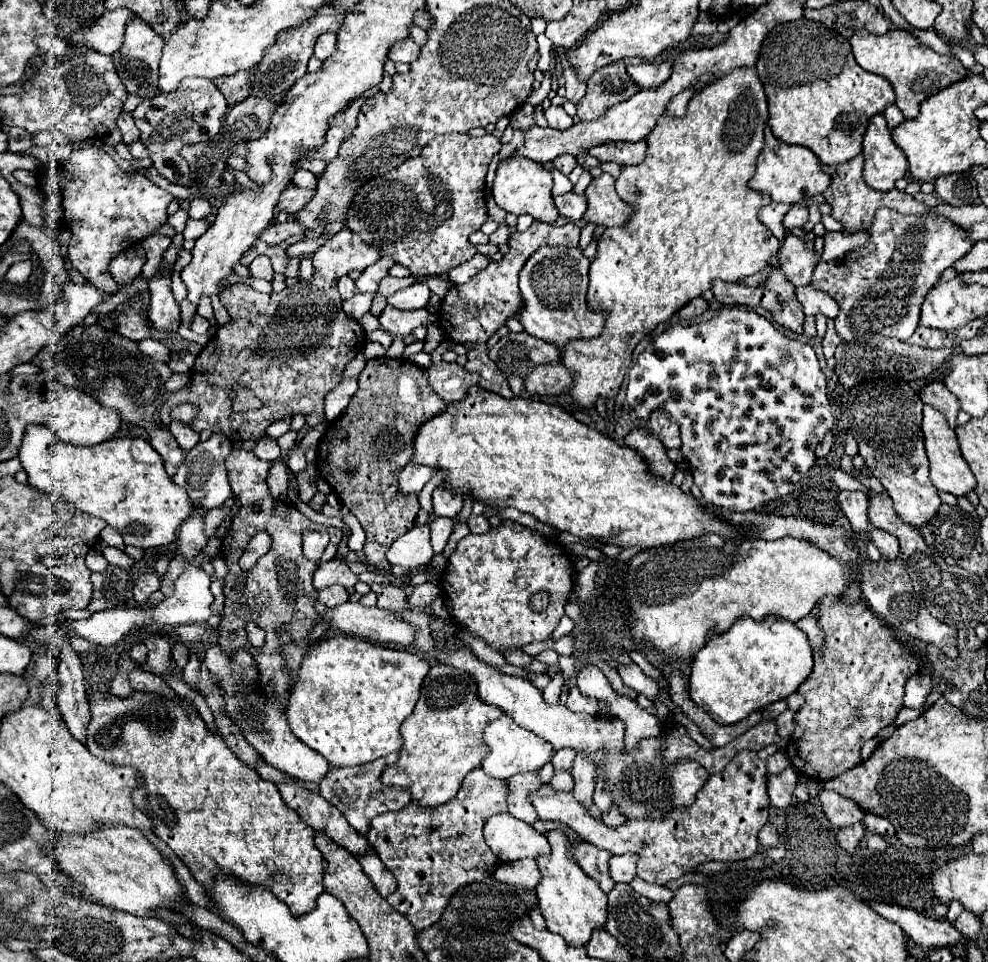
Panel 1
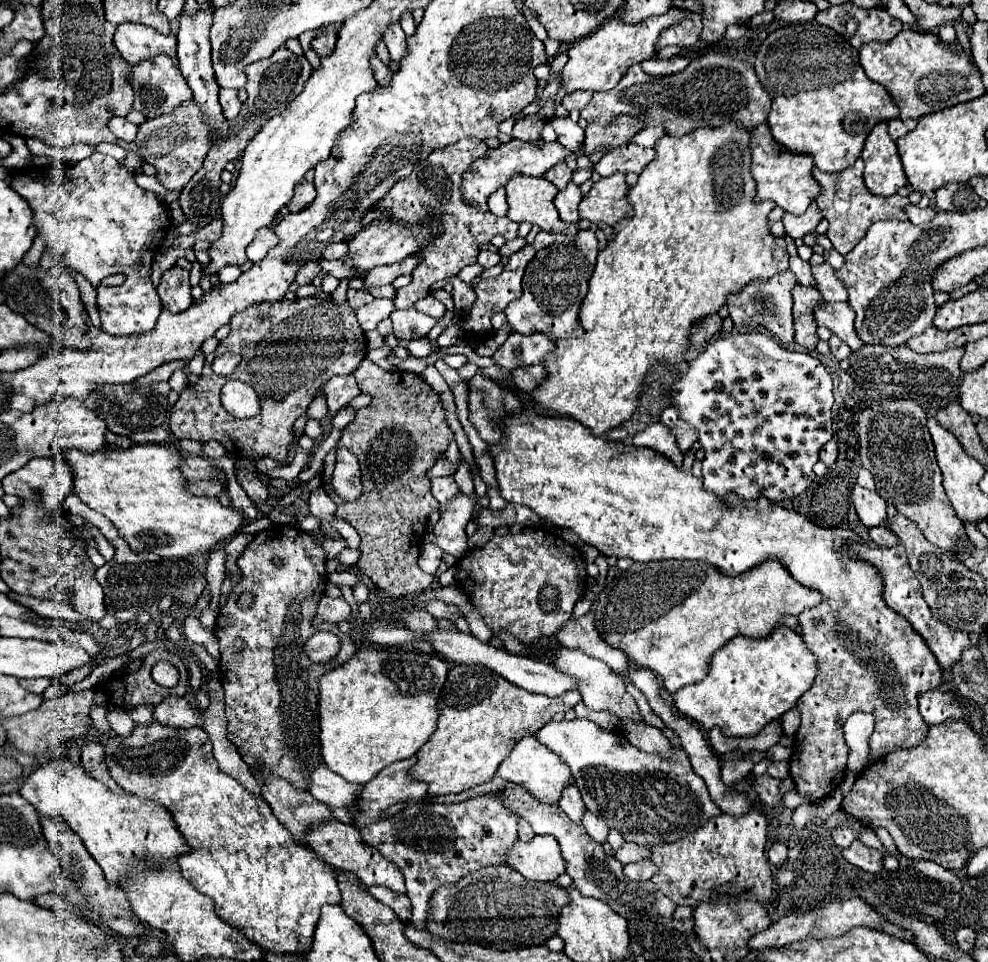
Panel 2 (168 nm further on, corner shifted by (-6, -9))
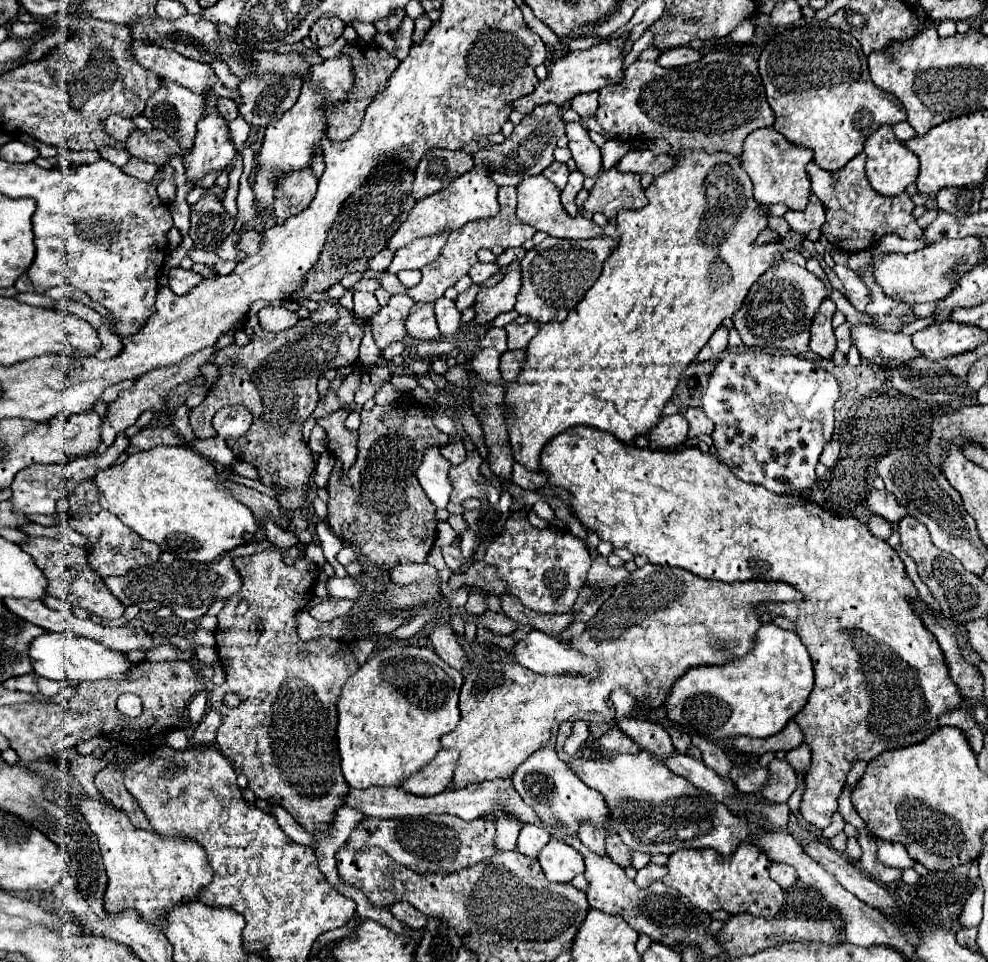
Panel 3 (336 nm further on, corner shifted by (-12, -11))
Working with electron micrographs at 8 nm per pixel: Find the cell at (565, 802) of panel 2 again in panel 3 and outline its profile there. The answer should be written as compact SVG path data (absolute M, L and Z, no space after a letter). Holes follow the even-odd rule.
M581 824L579 840L583 846L587 846L597 856L607 856L605 850L605 832L597 832L597 828L589 828L589 824Z

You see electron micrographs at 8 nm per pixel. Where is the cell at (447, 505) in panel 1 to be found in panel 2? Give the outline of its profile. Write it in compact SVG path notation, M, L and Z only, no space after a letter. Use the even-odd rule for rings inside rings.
M443 476L443 478L433 478L431 480L431 492L437 498L439 504L449 504L461 490L453 476Z

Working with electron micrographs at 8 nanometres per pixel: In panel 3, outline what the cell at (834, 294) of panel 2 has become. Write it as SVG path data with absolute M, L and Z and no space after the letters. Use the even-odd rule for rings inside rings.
M835 266L833 272L841 278L845 290L847 290L847 300L855 306L855 310L859 312L865 312L865 306L869 304L869 288L865 286L865 282L853 274L847 266Z

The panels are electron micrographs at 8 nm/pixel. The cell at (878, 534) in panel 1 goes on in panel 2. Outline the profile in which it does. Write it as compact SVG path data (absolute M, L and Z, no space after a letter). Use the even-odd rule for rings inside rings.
M877 526L875 530L869 530L869 538L877 544L877 546L883 546L883 548L893 548L899 544L899 538L887 530L885 526Z

